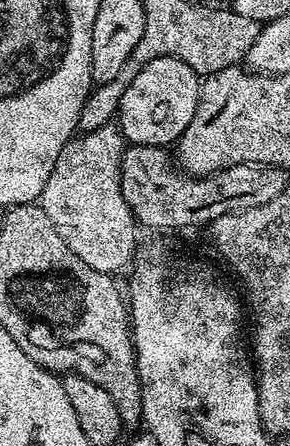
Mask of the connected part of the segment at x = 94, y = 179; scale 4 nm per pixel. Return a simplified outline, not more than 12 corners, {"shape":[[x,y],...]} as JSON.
{"shape":[[117,126],[75,134],[40,200],[84,265],[129,268]]}

